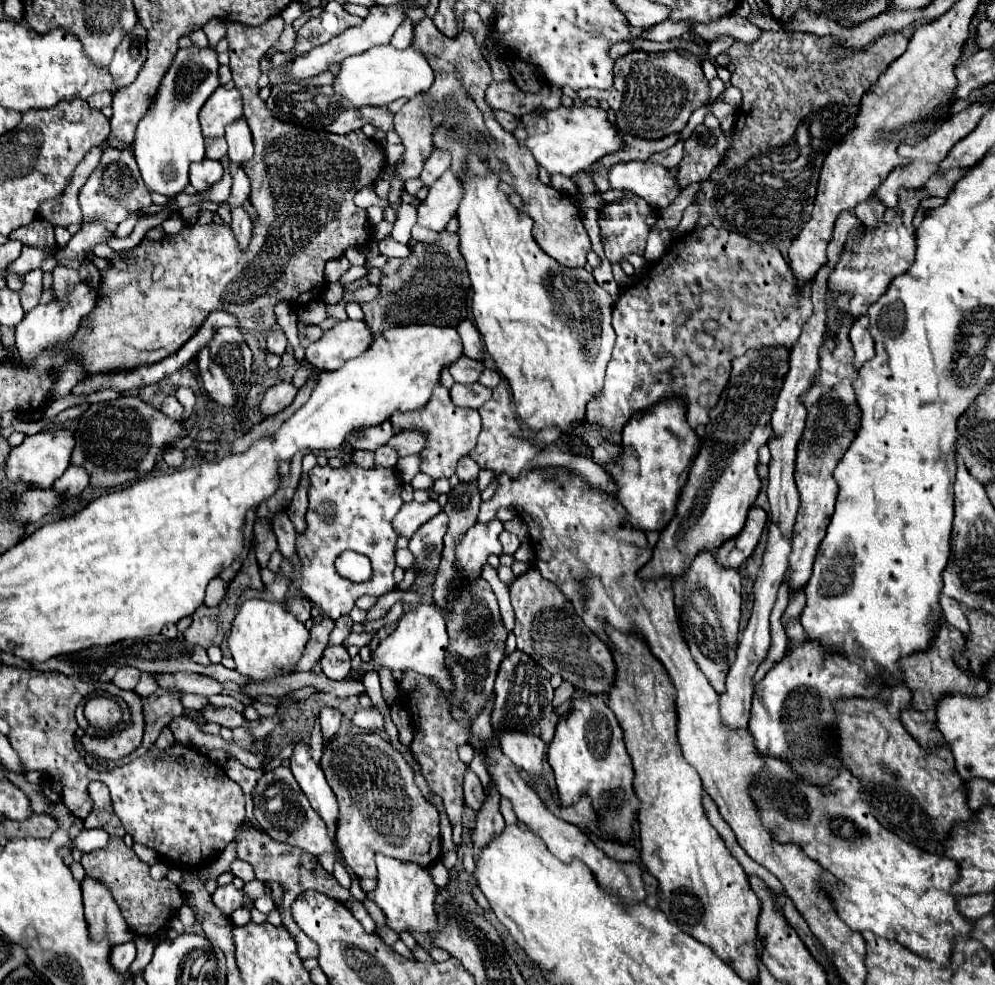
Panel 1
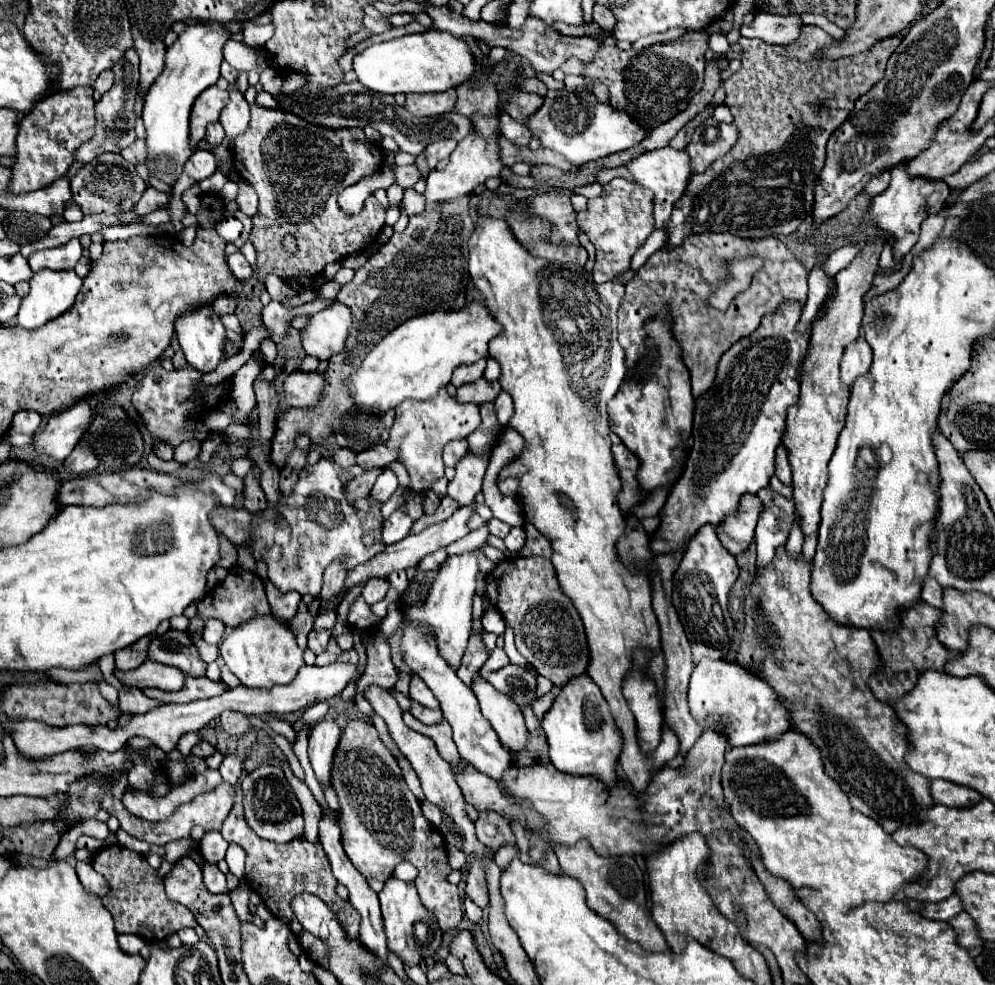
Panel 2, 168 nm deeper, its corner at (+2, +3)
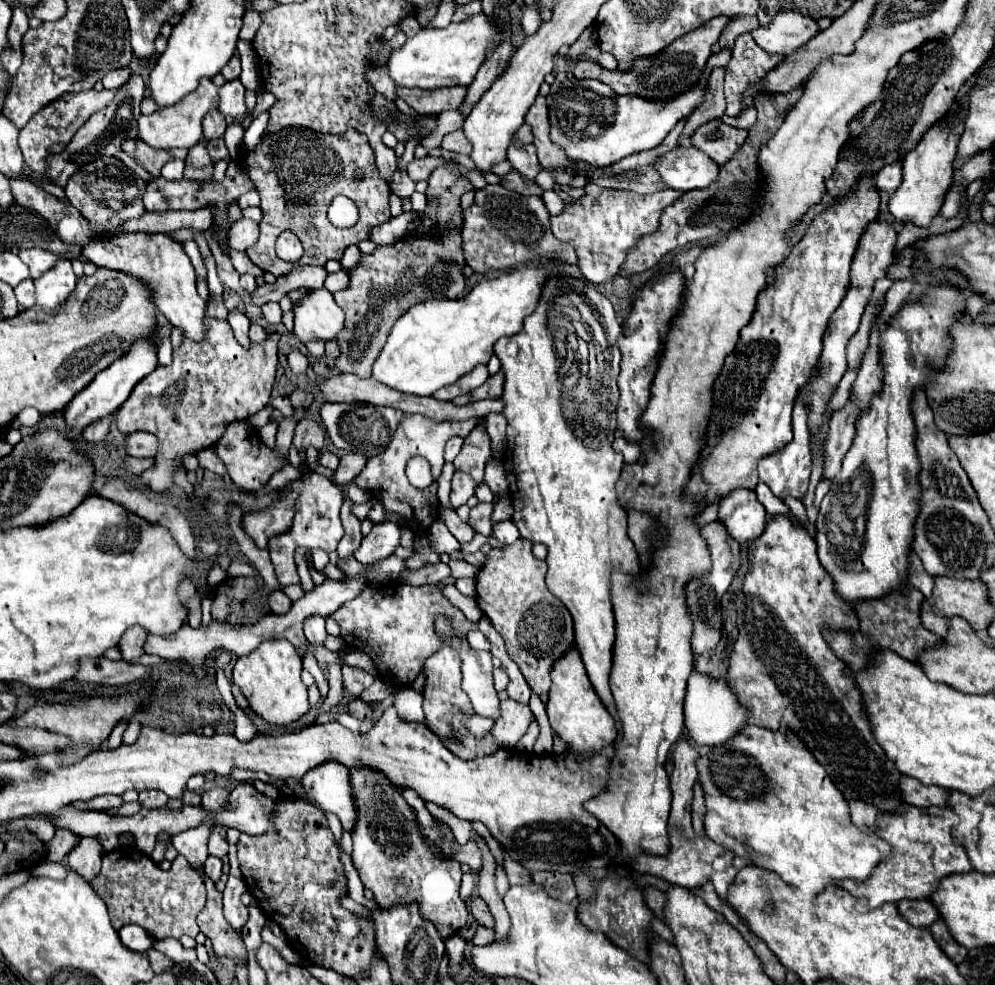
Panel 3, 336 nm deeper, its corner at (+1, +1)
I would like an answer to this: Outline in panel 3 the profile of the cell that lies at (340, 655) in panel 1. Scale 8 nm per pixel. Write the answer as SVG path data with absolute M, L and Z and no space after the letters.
M310 616L310 618L306 618L306 622L304 622L304 634L306 634L306 640L310 644L322 646L324 638L328 636L324 624L326 624L326 620L322 616Z

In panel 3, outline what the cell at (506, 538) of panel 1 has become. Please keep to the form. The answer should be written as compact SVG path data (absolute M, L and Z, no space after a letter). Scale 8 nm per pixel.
M504 520L504 522L494 524L492 538L502 542L502 544L510 544L510 542L516 542L520 538L520 534L518 534L518 528L514 526L512 520Z

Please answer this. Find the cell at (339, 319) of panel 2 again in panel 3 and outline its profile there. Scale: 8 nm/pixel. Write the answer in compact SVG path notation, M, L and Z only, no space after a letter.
M310 290L294 308L293 333L301 342L330 341L342 330L344 314L326 290Z

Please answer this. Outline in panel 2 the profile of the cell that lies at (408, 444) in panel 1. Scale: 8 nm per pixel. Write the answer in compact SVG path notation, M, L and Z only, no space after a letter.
M385 444L373 446L369 450L363 450L357 454L357 464L361 468L371 468L371 466L387 466L391 462L395 462L399 456L399 450L395 448L387 448Z

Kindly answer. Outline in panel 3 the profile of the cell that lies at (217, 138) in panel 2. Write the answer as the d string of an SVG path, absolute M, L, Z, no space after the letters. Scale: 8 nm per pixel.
M210 110L204 120L202 120L202 128L204 128L204 138L212 140L212 138L222 138L224 130L226 130L226 118L220 114L220 110Z

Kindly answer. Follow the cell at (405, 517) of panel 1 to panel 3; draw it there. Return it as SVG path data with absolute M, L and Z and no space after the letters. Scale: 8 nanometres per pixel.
M392 522L374 524L372 532L364 536L360 548L354 552L354 558L362 564L374 564L388 558L394 548L400 544L400 528Z

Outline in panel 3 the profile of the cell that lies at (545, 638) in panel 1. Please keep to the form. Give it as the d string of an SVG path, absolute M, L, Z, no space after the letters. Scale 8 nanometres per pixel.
M518 538L504 548L492 548L476 574L476 602L506 642L508 656L518 664L532 694L550 690L552 664L574 644L572 616L544 584L546 562L532 554L532 542Z

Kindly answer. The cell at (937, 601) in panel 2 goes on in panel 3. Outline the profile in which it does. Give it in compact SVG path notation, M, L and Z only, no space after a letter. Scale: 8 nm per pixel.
M910 552L908 556L910 556L910 560L908 560L908 584L914 586L914 588L918 588L928 598L932 594L934 578L930 574L926 574L920 558L914 552Z

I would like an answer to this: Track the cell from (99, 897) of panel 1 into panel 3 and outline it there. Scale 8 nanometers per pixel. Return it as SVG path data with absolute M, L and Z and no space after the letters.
M82 836L80 842L74 846L74 850L68 854L68 864L82 878L92 880L100 870L102 856L104 856L102 844L96 838Z

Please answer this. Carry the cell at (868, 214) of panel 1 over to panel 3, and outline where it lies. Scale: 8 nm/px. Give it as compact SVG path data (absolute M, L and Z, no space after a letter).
M892 162L886 164L878 174L876 174L876 186L878 190L894 192L902 182L902 162Z

